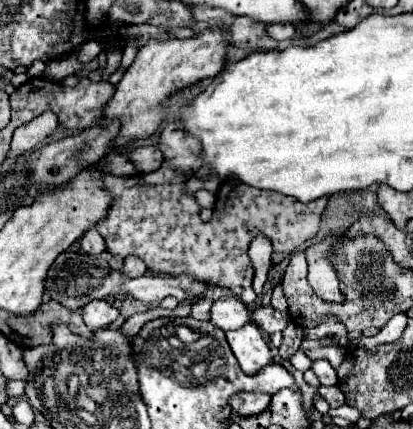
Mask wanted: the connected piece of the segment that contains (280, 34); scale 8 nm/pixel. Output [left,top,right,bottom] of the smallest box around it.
[268,23,296,41]

